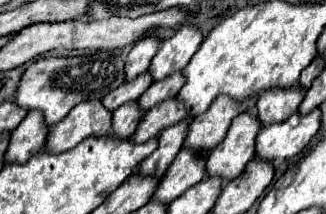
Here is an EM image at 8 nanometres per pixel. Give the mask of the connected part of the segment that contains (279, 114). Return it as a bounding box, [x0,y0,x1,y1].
[256,86,306,126]

